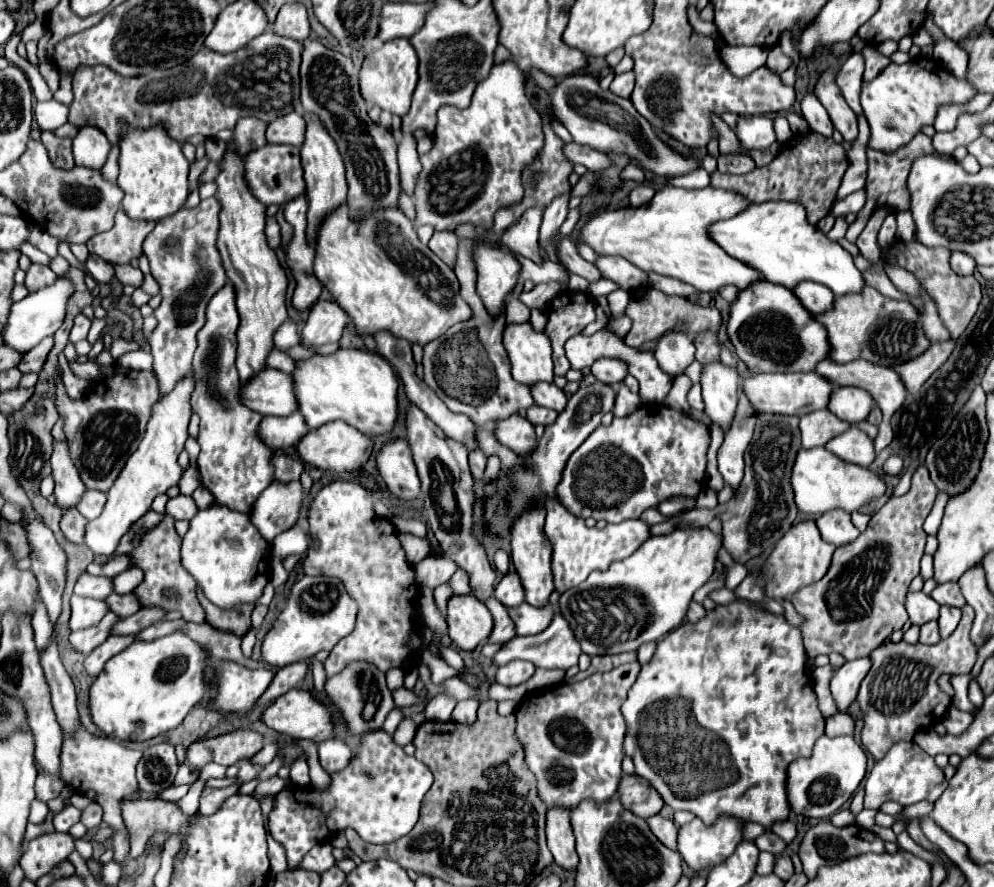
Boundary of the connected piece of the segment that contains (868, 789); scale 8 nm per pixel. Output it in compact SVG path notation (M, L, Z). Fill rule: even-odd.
M901 742L901 744L895 744L885 754L885 758L873 766L873 770L865 782L865 808L879 810L879 806L887 800L899 802L901 806L909 806L919 800L935 802L945 788L947 788L945 774L933 762L933 758L919 744Z

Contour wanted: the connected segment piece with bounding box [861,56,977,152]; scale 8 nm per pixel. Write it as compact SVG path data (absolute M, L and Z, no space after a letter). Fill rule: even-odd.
M915 58L905 64L889 64L873 82L865 84L861 90L861 106L865 118L871 126L869 148L893 152L901 144L907 144L925 124L933 124L937 106L951 102L967 102L977 92L969 82L955 78L951 72L945 72L941 64L931 58Z

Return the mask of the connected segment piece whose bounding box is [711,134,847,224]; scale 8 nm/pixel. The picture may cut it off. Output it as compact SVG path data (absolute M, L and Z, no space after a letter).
M805 134L791 140L769 166L755 168L753 172L741 176L713 172L711 188L723 188L743 194L753 202L795 200L797 204L803 204L803 208L807 210L807 220L811 224L817 224L823 216L829 214L845 170L847 170L847 154L837 142L821 134Z

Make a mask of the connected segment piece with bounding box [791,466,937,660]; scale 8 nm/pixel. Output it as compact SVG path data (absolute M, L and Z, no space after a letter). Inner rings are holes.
M925 466L917 468L909 492L899 498L889 498L889 502L871 516L867 530L861 532L857 540L839 546L835 550L829 572L817 584L811 584L811 588L801 588L801 592L793 596L791 600L793 606L807 620L801 626L801 632L809 658L815 658L817 654L831 654L831 652L839 652L847 660L863 658L881 642L885 642L895 630L903 628L903 624L907 622L907 610L905 610L907 588L911 580L919 574L919 560L923 556L925 538L927 538L923 530L923 522L929 516L935 498L937 498L937 488L929 478L927 468Z

